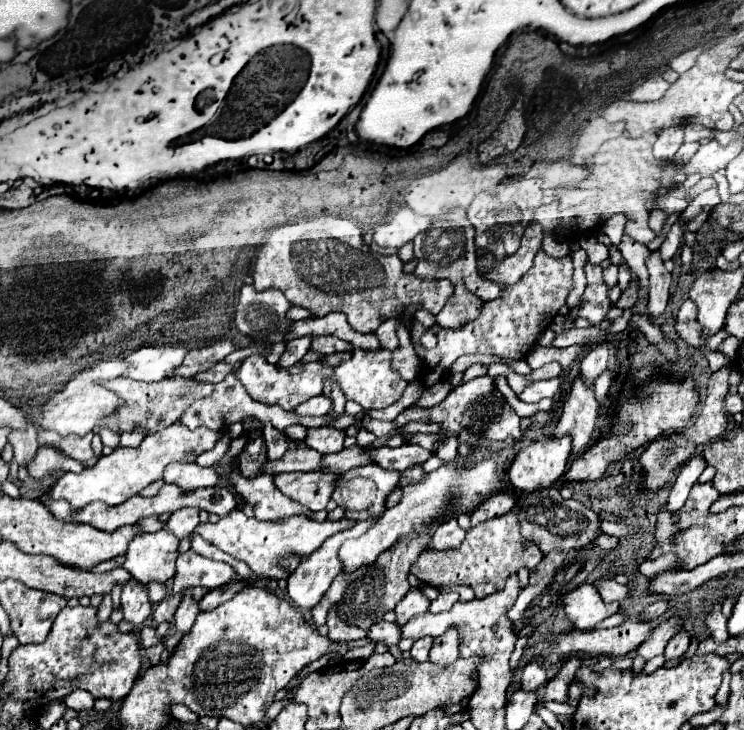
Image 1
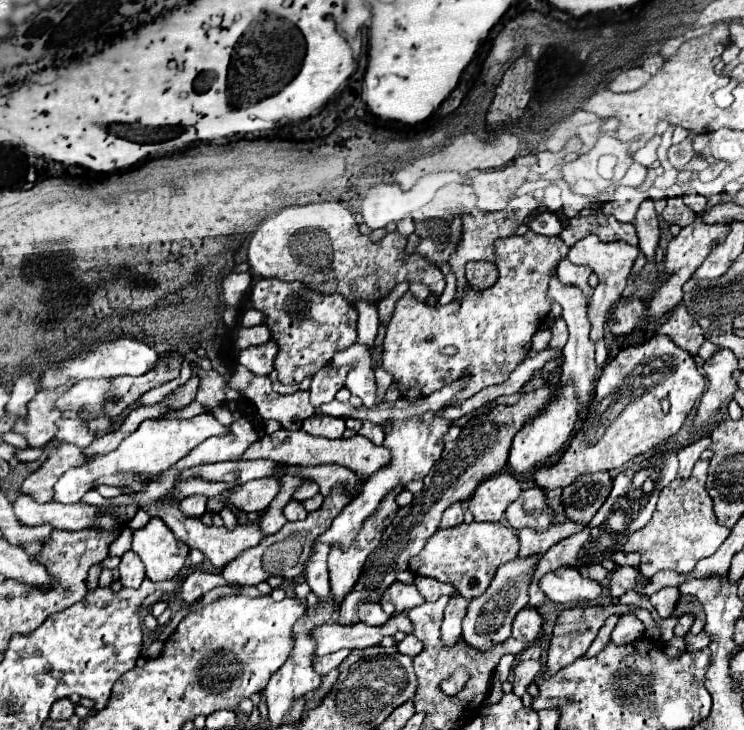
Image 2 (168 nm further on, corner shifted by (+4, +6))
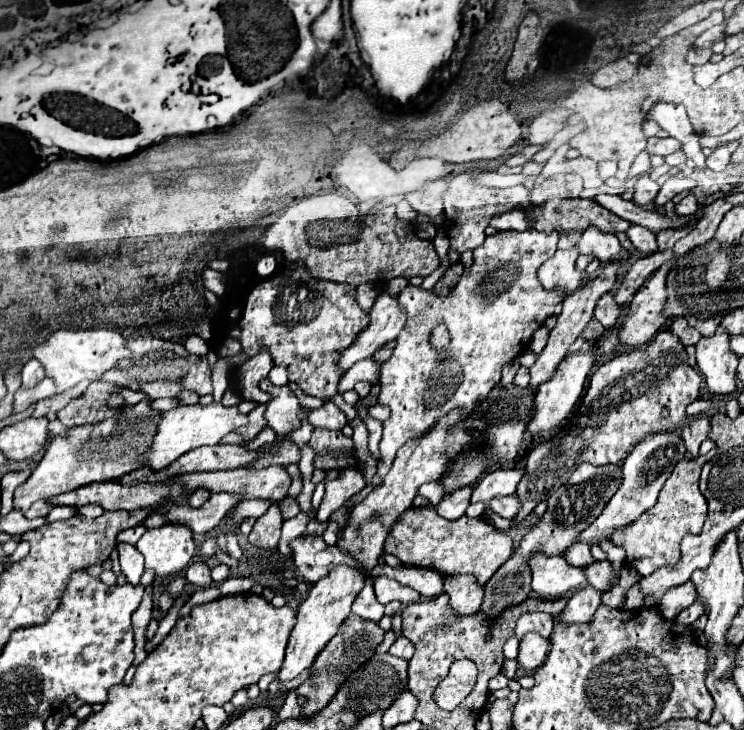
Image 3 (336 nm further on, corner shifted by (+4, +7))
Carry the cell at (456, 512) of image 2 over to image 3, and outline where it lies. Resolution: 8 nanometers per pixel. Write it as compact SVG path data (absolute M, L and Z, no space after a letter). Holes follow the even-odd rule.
M462 487L450 495L446 495L440 505L436 507L436 513L444 519L460 519L466 513L466 507L470 505L470 495L472 495L472 487Z

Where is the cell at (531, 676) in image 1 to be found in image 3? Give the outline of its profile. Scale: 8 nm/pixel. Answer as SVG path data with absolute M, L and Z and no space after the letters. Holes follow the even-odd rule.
M524 613L518 621L516 621L516 637L522 639L528 631L536 631L542 637L548 637L552 633L552 625L554 625L554 617L546 615L546 613Z

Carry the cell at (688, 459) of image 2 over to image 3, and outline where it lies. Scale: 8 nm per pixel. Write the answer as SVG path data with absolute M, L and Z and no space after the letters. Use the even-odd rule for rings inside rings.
M706 417L694 419L686 423L686 427L682 427L682 439L686 443L688 453L692 453L694 457L698 455L698 447L708 437L708 431L710 431L710 421Z

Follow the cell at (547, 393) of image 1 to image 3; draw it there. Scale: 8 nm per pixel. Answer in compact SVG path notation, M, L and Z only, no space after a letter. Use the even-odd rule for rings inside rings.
M536 229L526 231L500 231L484 241L478 249L474 249L472 267L462 273L460 281L448 295L438 296L431 290L424 290L419 286L408 285L400 295L400 305L408 313L408 321L396 339L396 349L392 357L382 365L380 375L380 397L378 403L390 407L390 417L384 421L384 433L380 441L382 459L378 461L378 475L384 479L392 467L396 451L408 441L422 433L426 433L438 417L446 415L454 407L466 407L472 411L476 407L478 397L486 397L492 387L500 381L500 371L506 361L516 359L526 343L530 341L532 333L544 325L544 321L554 313L554 307L562 303L562 295L558 291L546 291L538 281L538 267L554 255L558 243L556 233L540 233ZM444 323L450 333L450 345L442 351L432 349L430 335L432 327Z

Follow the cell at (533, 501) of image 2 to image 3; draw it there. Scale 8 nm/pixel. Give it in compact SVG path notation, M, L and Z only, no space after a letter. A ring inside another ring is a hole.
M510 495L510 497L494 497L492 501L490 501L490 509L496 513L496 515L500 515L500 517L506 517L506 519L512 519L520 509L520 503L518 503L518 499L514 497L514 495Z

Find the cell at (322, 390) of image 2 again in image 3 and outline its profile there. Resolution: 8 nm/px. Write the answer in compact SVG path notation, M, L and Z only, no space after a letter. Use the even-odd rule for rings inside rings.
M380 293L374 307L370 309L370 325L358 335L352 347L340 357L340 367L348 369L356 361L372 357L384 343L394 341L406 323L406 311L402 311L398 297Z

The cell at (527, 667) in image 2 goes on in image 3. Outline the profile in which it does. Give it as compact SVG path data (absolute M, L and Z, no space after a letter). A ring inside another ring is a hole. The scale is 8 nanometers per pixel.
M528 633L520 639L520 649L518 649L518 663L526 669L526 671L534 671L538 669L546 655L548 655L548 645L550 641L540 637L538 633Z

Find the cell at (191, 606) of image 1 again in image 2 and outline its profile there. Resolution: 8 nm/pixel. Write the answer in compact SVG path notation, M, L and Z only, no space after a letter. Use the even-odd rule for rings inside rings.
M194 570L182 584L182 602L186 606L192 606L196 600L200 600L208 590L212 590L214 586L222 586L226 582L222 582L220 574L210 574L204 570Z

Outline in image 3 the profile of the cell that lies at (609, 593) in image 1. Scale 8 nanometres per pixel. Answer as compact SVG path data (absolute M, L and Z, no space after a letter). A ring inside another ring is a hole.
M574 543L564 551L564 559L574 565L574 567L586 567L590 563L594 563L592 555L590 555L590 545L588 543Z

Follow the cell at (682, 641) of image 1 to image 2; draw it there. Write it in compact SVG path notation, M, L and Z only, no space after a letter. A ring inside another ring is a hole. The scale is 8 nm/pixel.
M686 614L686 616L682 616L682 618L678 620L676 628L674 628L674 636L680 636L680 638L684 638L684 636L688 634L688 630L690 630L692 622L694 622L694 616L692 616L692 614Z

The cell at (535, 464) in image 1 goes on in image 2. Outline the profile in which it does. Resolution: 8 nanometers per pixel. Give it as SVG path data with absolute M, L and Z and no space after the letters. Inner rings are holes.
M564 388L564 390L558 390L558 396L554 396L544 412L540 412L538 418L530 420L526 424L526 428L522 428L516 436L514 436L514 442L512 442L512 448L510 448L510 458L508 458L508 466L512 472L516 474L532 474L534 470L542 468L542 466L550 466L554 464L568 440L570 440L570 434L574 430L574 424L576 424L576 418L578 418L578 404L576 404L576 396L574 396L574 388Z

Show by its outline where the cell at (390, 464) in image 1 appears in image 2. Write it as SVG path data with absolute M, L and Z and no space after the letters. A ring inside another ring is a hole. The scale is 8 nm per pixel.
M278 430L274 434L264 436L262 440L254 442L242 456L242 460L258 460L258 458L268 458L280 464L290 464L290 466L316 466L316 464L344 464L350 470L358 472L358 476L370 476L374 474L378 468L384 468L386 464L390 464L390 450L386 446L376 446L372 444L368 438L364 436L352 436L352 438L338 438L338 440L330 440L330 438L318 438L318 436L310 436L302 430Z

